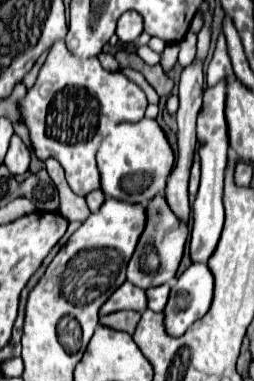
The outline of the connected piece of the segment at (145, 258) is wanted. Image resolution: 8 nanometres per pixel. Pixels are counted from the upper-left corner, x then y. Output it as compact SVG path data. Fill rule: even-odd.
M156 195L150 201L154 205L148 203L148 207L146 207L148 209L148 225L138 241L132 261L128 263L128 281L144 291L150 287L158 287L158 285L176 281L176 271L180 267L180 261L184 255L184 245L188 239L188 227L168 209L168 203L160 205L160 197L164 197L164 195Z

